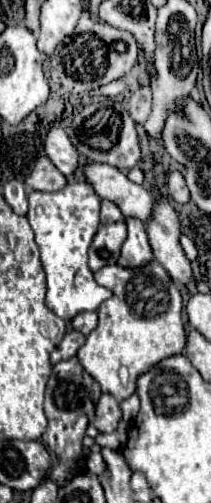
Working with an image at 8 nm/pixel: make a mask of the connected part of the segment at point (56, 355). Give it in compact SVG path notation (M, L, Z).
M71 329L65 333L65 337L61 339L61 343L53 349L51 353L51 363L57 363L57 361L63 361L63 359L69 359L69 357L75 357L77 349L83 345L85 341L85 335Z

